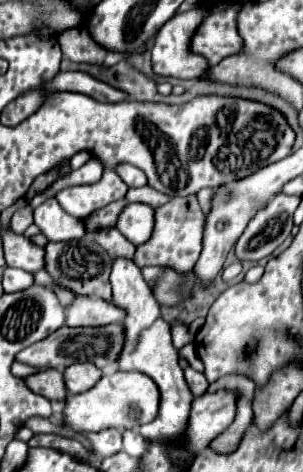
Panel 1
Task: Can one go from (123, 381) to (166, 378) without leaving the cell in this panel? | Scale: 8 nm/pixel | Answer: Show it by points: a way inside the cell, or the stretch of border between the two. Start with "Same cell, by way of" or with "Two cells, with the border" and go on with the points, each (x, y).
Two cells, with the border (122, 371), (142, 372), (149, 376), (149, 378), (152, 378), (158, 384), (160, 390), (160, 404), (157, 417), (152, 422), (142, 425), (138, 431)

